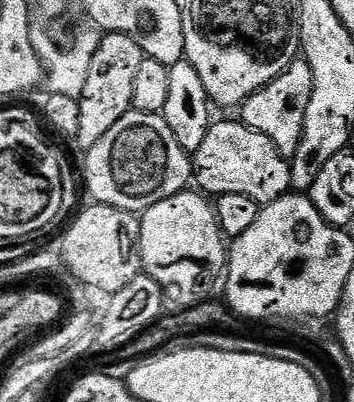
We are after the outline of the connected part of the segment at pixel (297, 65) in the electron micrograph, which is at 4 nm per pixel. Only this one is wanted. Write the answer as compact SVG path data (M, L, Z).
M296 59L289 68L281 71L277 79L273 79L261 91L249 95L249 99L241 106L241 120L253 131L261 131L261 135L269 135L273 139L273 147L281 151L288 159L295 156L301 143L301 135L305 127L305 110L309 108L309 99L313 95L313 71L309 63Z

